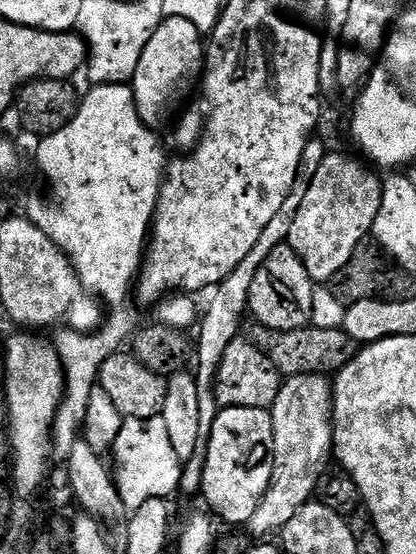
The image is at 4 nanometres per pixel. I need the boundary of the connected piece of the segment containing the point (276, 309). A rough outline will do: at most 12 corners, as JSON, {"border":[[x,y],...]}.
{"border":[[288,244],[265,259],[249,313],[277,331],[311,325],[313,291]]}

